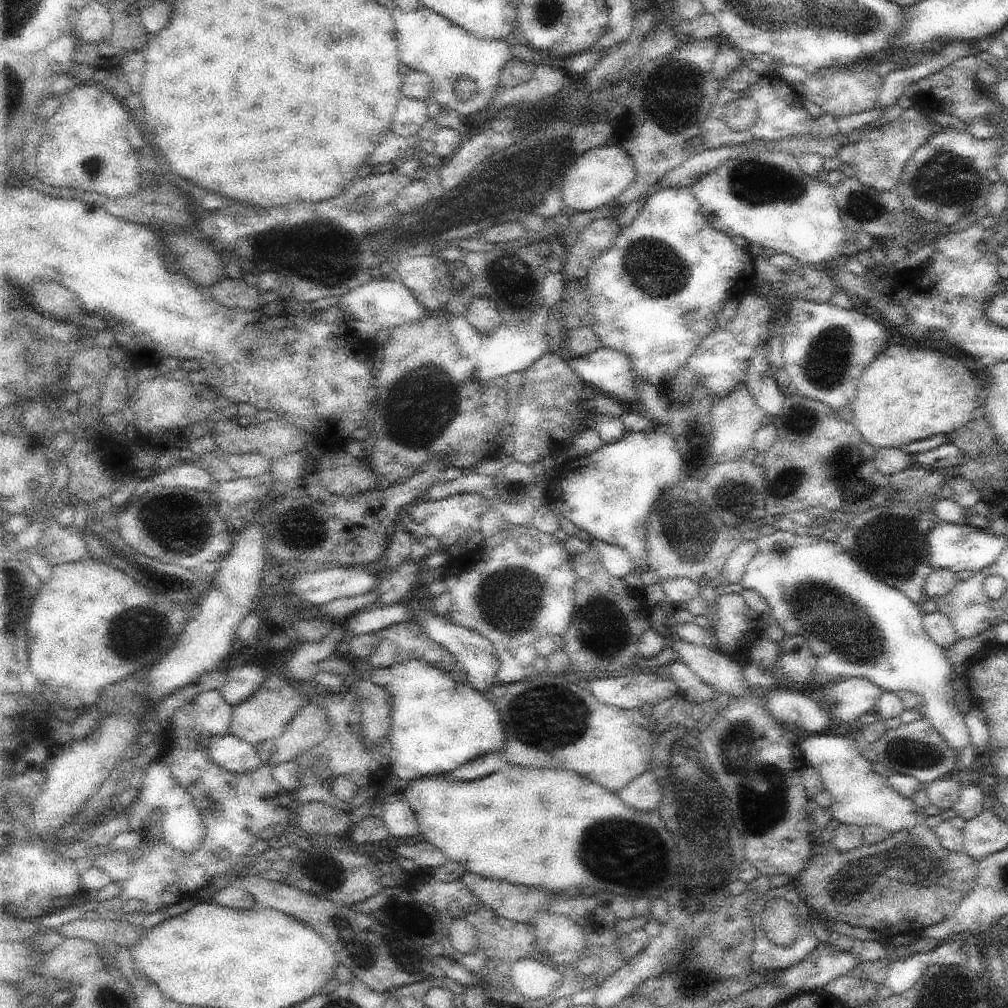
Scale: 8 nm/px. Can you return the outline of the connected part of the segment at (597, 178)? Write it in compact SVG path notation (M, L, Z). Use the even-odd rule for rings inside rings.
M620 145L591 148L581 154L566 170L560 187L563 204L576 213L596 210L619 197L635 181L635 176L631 156Z

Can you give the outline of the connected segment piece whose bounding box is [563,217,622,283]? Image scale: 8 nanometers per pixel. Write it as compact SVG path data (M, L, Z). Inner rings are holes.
M614 217L592 221L579 234L563 261L567 281L583 282L590 265L614 246L621 230L622 226L618 226L617 218Z

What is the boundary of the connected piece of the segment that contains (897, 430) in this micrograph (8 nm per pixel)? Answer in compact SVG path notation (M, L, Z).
M886 345L860 376L856 400L850 407L854 425L874 448L901 448L932 436L948 435L972 420L982 385L975 372L960 359L938 350Z

